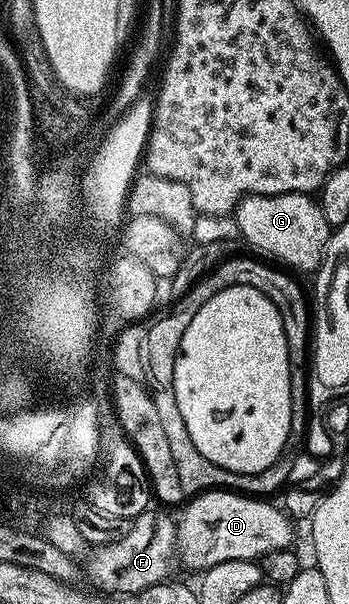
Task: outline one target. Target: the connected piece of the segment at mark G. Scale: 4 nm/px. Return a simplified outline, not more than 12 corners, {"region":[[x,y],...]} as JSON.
{"region":[[311,194],[245,195],[239,238],[315,272],[330,228]]}

